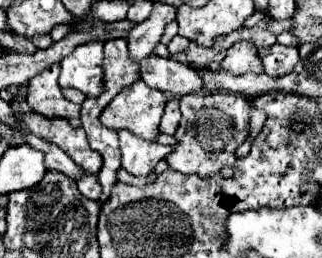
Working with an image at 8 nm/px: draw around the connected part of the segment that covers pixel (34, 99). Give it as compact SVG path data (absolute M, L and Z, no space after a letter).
M51 65L39 75L35 75L35 79L27 83L27 103L39 115L47 115L49 119L61 117L67 119L73 127L81 127L79 121L81 105L71 103L61 95L57 77L59 77L59 65Z

